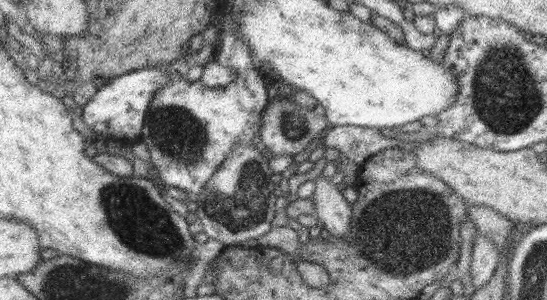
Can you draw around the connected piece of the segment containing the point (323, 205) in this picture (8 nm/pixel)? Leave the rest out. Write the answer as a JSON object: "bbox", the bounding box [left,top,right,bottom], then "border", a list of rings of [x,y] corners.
{"bbox":[313,174,353,239],"border":[[[320,174],[316,179],[316,189],[313,196],[314,212],[313,215],[319,220],[320,226],[330,232],[330,236],[337,239],[345,239],[350,234],[351,218],[353,217],[353,208],[346,201],[338,186],[332,183],[332,180],[324,174]]]}

